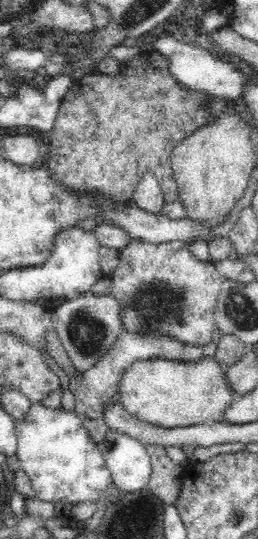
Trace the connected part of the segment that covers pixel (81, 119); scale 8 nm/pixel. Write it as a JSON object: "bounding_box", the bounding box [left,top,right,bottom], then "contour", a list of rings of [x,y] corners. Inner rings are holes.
{"bounding_box":[42,51,234,204],"contour":[[[157,51],[151,52],[134,55],[128,62],[122,63],[117,74],[107,76],[96,72],[85,75],[74,82],[64,96],[54,126],[45,134],[50,148],[42,163],[72,191],[98,192],[117,203],[132,204],[136,185],[143,173],[150,170],[156,175],[162,200],[174,202],[179,198],[179,190],[170,163],[172,149],[200,126],[207,125],[223,113],[231,112],[234,102],[181,86],[170,72],[170,59]]]}

